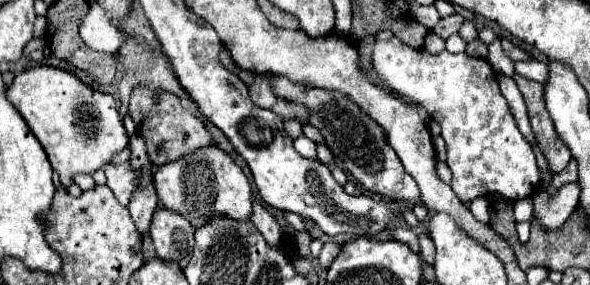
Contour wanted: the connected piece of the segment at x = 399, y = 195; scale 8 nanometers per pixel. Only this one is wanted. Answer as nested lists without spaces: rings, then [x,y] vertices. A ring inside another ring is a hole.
[[[275,75],[271,79],[273,93],[285,101],[301,103],[309,109],[309,123],[321,131],[325,145],[331,149],[333,155],[337,155],[349,169],[349,173],[355,177],[359,185],[369,189],[371,193],[379,193],[383,197],[389,197],[393,201],[419,201],[419,187],[415,179],[403,169],[399,157],[387,143],[387,137],[383,135],[383,129],[361,111],[361,107],[355,107],[351,99],[347,101],[347,95],[339,95],[337,91],[323,91],[319,87],[295,83],[287,79],[285,75]]]

